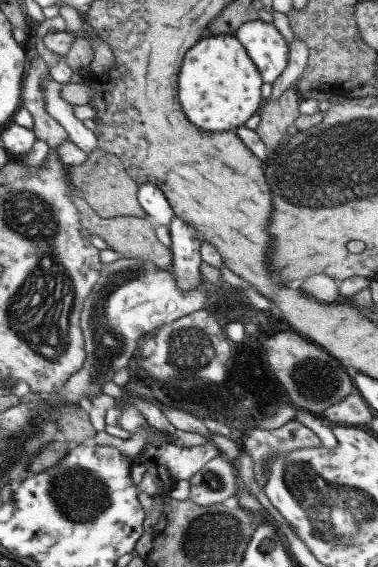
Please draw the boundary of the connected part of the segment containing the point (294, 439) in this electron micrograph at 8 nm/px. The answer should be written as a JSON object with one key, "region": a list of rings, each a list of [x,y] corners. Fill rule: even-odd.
{"region":[[[292,419],[275,429],[251,429],[242,445],[249,451],[255,483],[263,491],[267,480],[267,458],[297,448],[319,448],[320,442],[309,427],[303,427],[299,421]]]}

